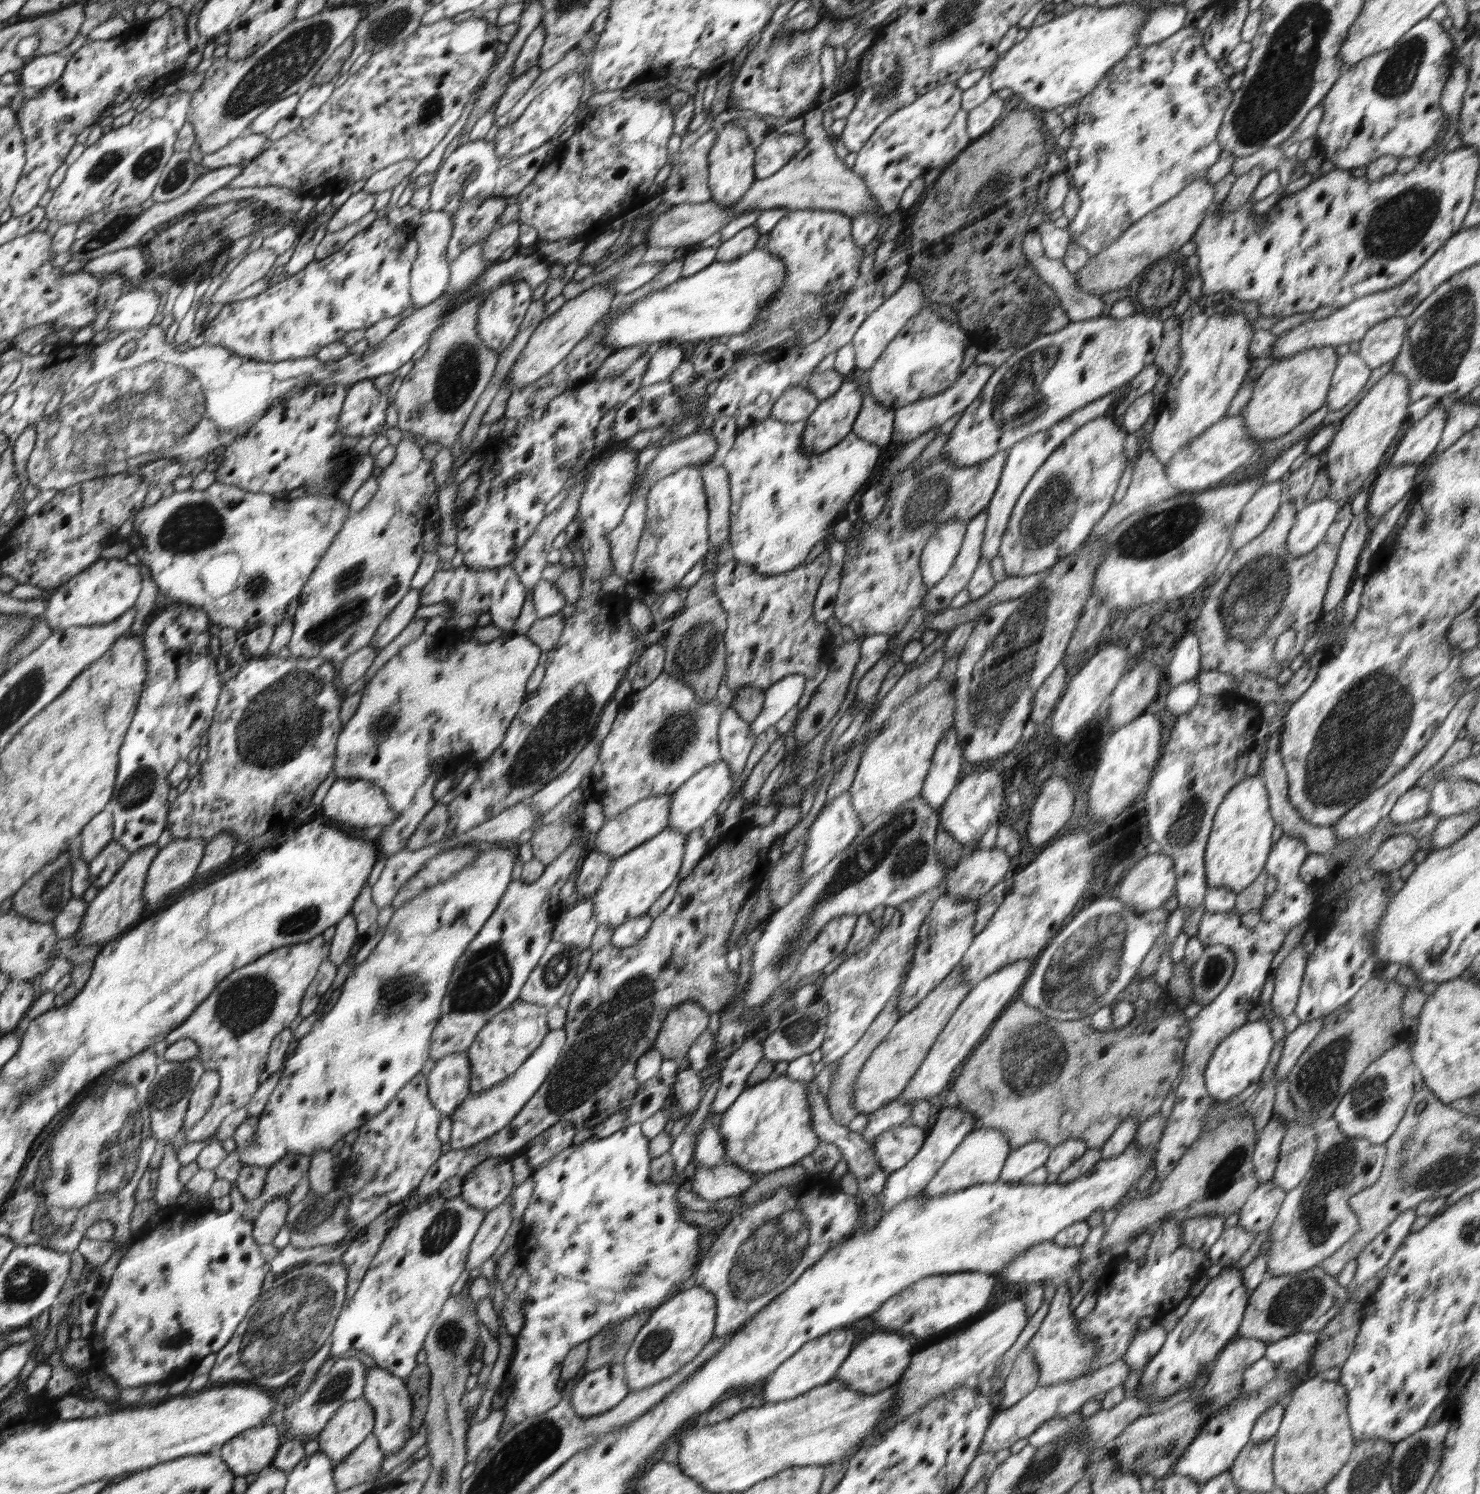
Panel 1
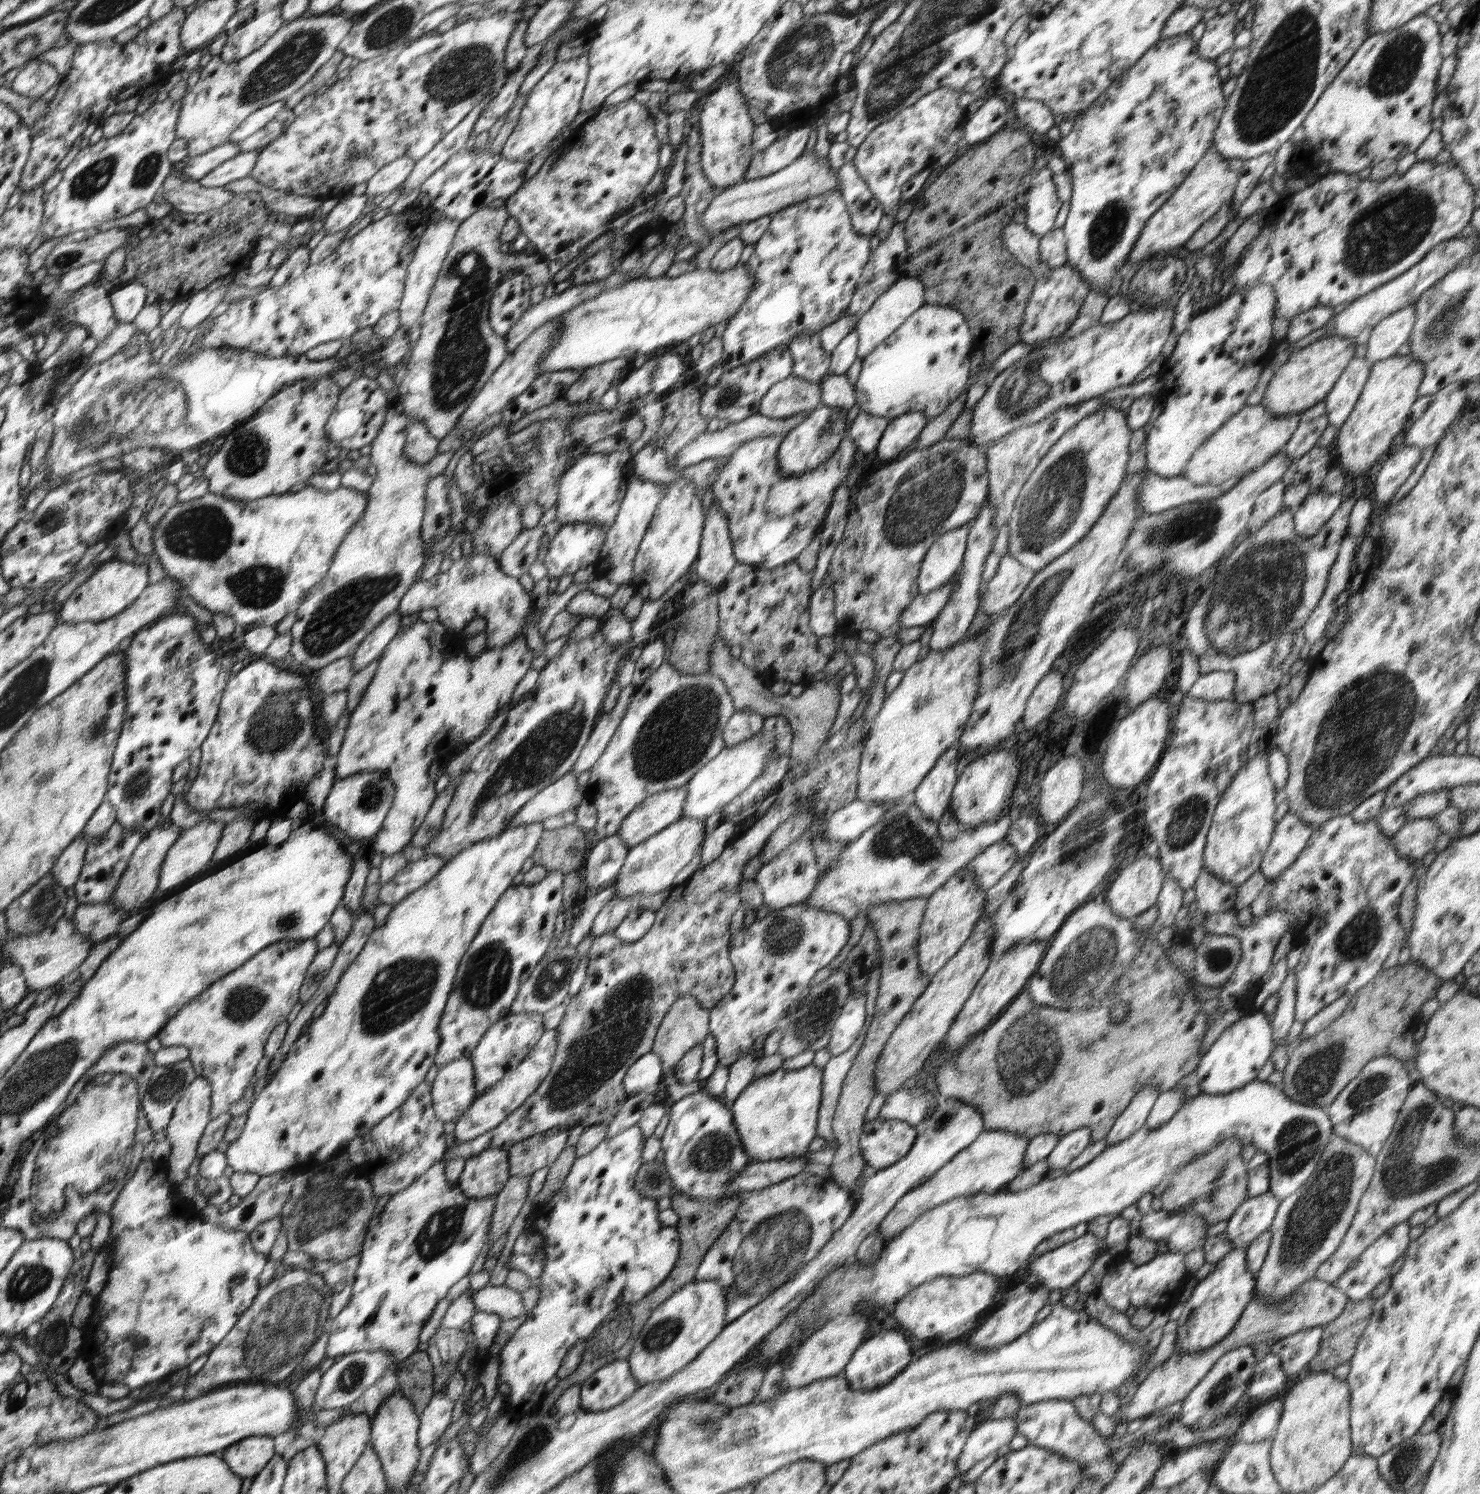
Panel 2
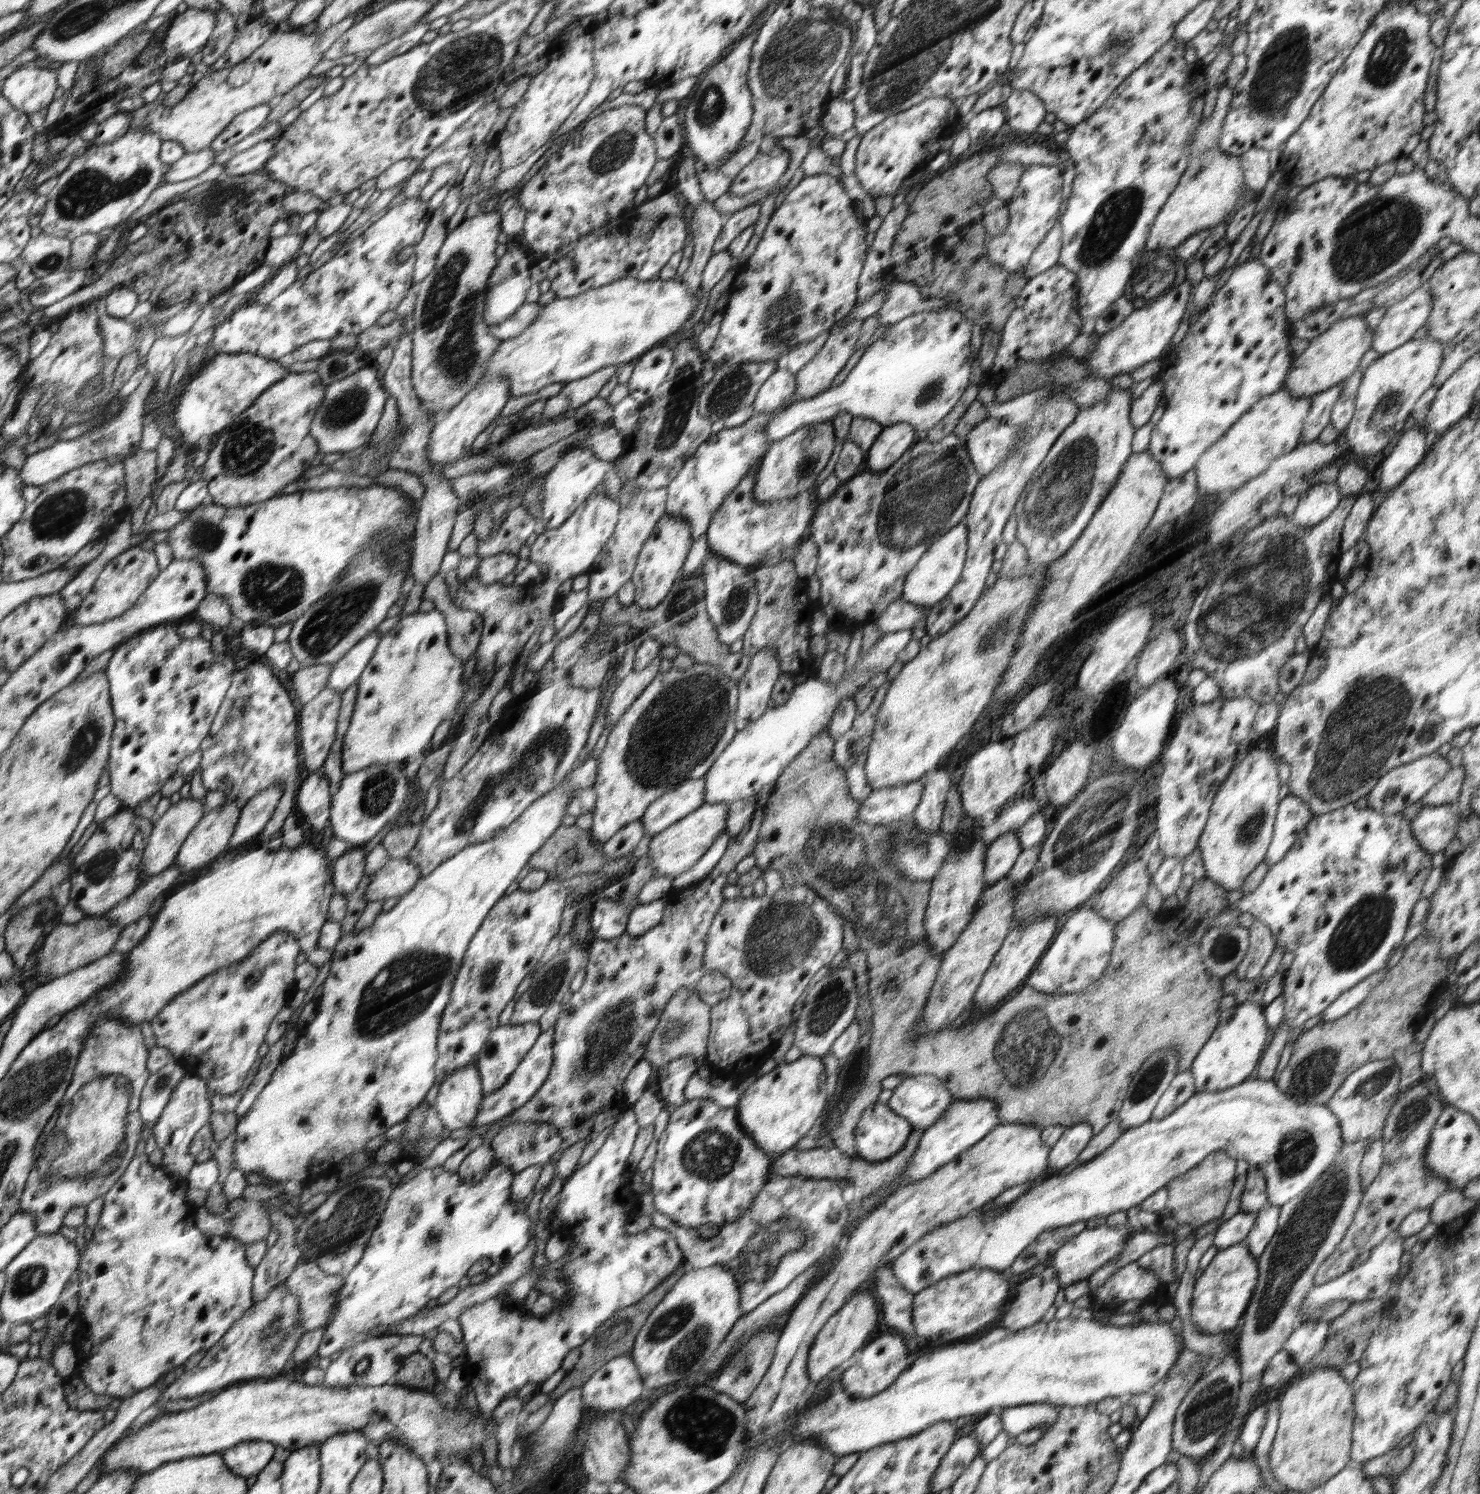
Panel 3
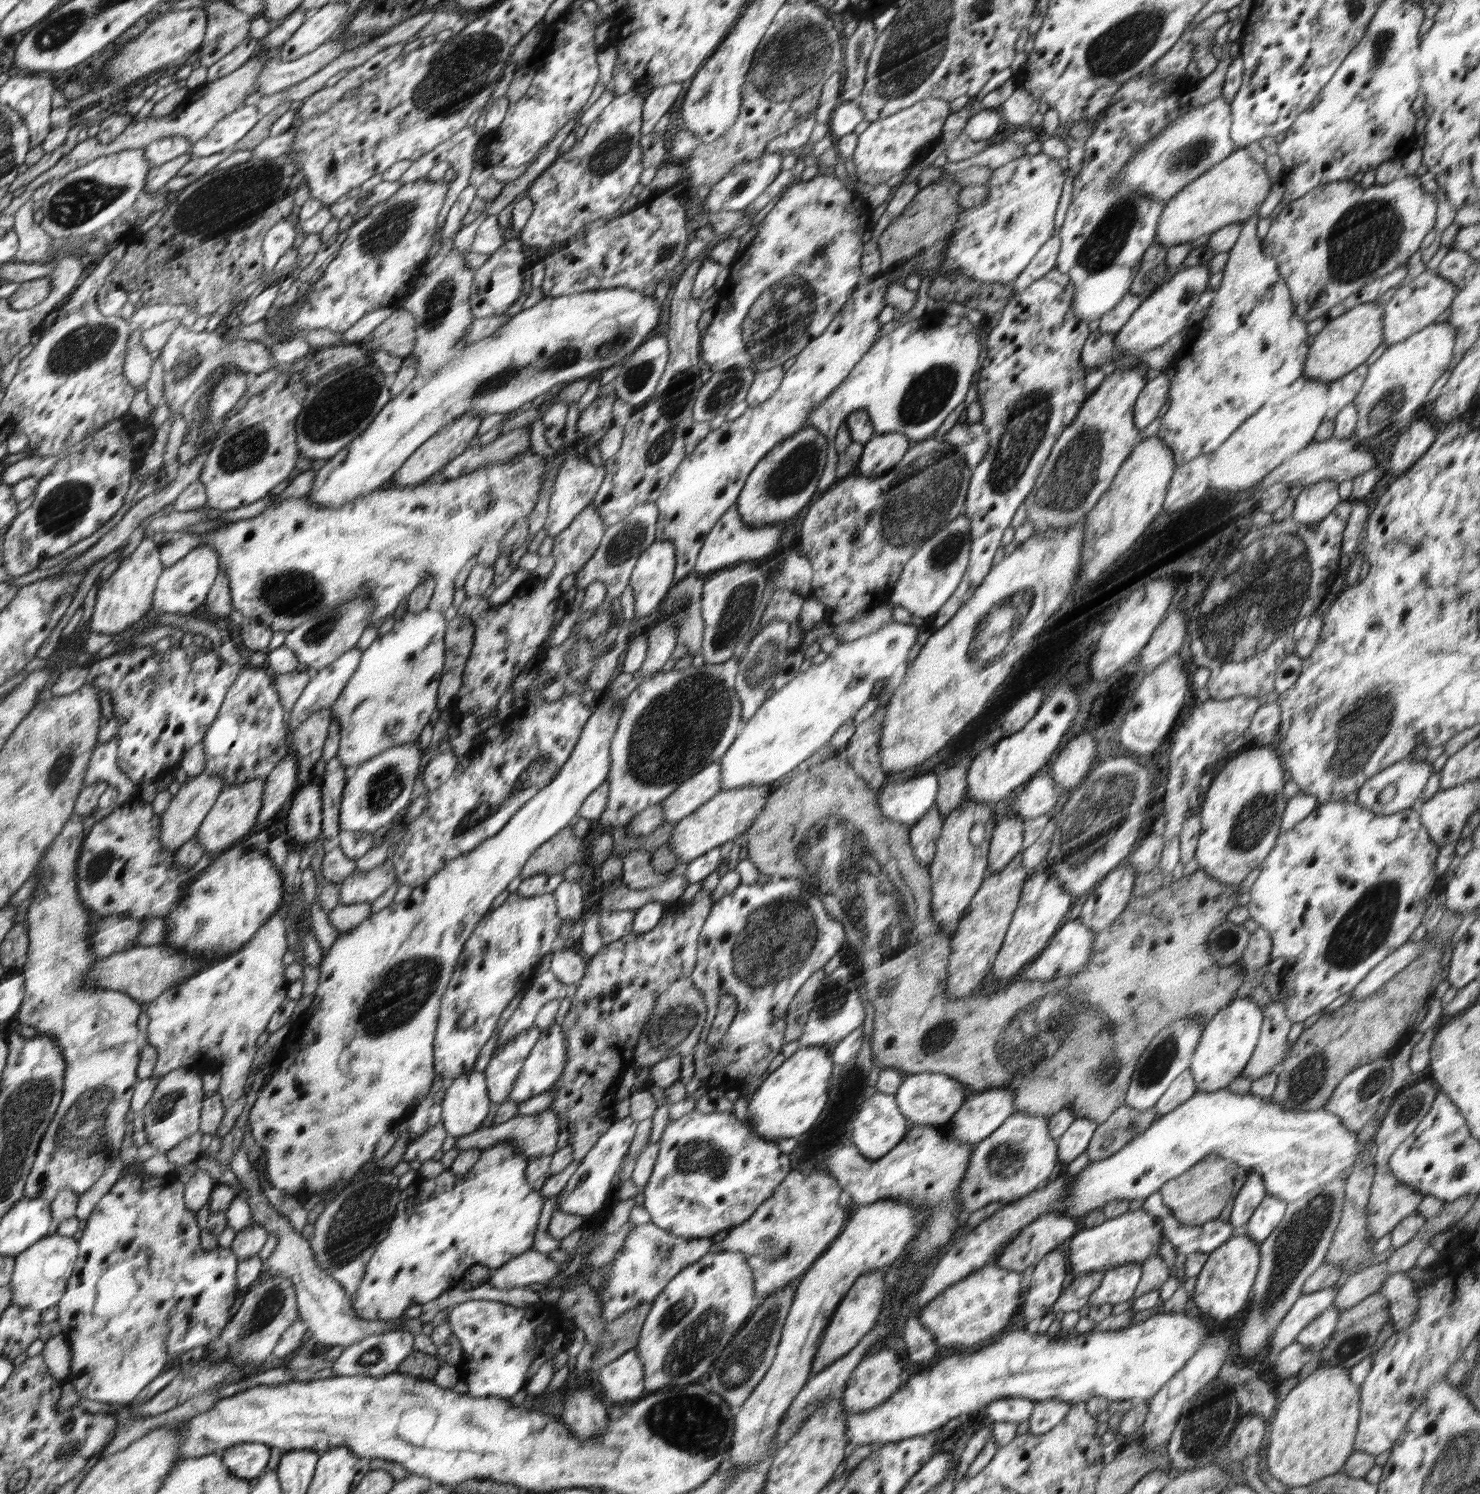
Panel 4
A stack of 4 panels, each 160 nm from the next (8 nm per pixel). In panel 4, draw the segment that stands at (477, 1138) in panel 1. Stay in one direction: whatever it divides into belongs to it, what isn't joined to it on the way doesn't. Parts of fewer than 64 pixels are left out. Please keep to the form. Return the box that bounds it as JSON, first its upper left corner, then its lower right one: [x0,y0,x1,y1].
[505,1023,567,1104]

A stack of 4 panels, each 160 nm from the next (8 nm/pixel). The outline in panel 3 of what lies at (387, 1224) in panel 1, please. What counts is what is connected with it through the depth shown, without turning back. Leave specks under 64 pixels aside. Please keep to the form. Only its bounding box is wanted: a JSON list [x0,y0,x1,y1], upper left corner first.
[282,1261,345,1330]

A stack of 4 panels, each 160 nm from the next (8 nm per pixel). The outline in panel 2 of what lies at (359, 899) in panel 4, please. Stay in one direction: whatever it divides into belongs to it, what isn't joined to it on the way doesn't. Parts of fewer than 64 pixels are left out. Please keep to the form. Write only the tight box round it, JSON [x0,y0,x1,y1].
[379,855,446,905]

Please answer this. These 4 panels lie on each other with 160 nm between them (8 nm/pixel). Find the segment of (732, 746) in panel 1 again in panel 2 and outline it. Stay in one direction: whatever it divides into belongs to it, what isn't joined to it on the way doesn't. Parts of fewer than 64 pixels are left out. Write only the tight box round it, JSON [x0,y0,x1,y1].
[722,709,764,748]

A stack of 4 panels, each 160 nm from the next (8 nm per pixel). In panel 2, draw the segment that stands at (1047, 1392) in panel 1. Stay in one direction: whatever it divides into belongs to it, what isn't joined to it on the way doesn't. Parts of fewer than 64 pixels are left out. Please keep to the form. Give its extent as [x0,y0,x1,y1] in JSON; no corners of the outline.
[956,1414,1017,1475]

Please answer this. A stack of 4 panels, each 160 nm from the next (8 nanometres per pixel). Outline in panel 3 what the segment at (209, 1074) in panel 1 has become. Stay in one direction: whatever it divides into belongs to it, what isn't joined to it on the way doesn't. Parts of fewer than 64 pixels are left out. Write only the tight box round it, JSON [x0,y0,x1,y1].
[152,1074,212,1178]

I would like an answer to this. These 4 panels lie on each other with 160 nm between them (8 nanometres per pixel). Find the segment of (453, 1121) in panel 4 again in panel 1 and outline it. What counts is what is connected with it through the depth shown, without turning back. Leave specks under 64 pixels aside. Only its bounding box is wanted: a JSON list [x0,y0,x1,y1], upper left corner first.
[428,1052,471,1116]

